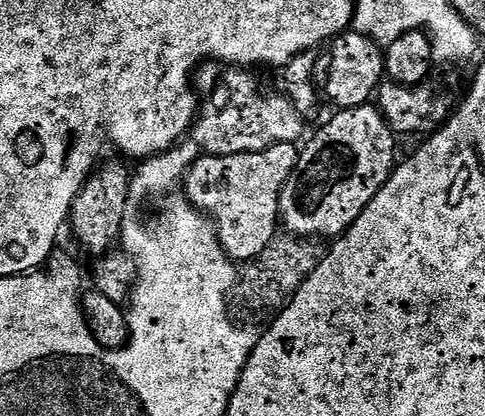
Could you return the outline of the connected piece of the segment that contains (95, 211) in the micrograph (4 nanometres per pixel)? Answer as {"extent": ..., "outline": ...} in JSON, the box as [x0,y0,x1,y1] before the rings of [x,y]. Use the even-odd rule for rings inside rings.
{"extent":[69,162,131,257],"outline":[[[102,162],[97,170],[89,176],[85,182],[85,187],[73,202],[73,209],[69,213],[69,223],[71,224],[71,231],[73,227],[73,235],[77,238],[77,243],[86,251],[87,254],[93,255],[92,257],[100,257],[107,251],[112,251],[118,246],[121,230],[126,225],[127,216],[129,211],[129,179],[131,183],[131,171],[124,167],[126,164],[121,163],[105,163]]]}

